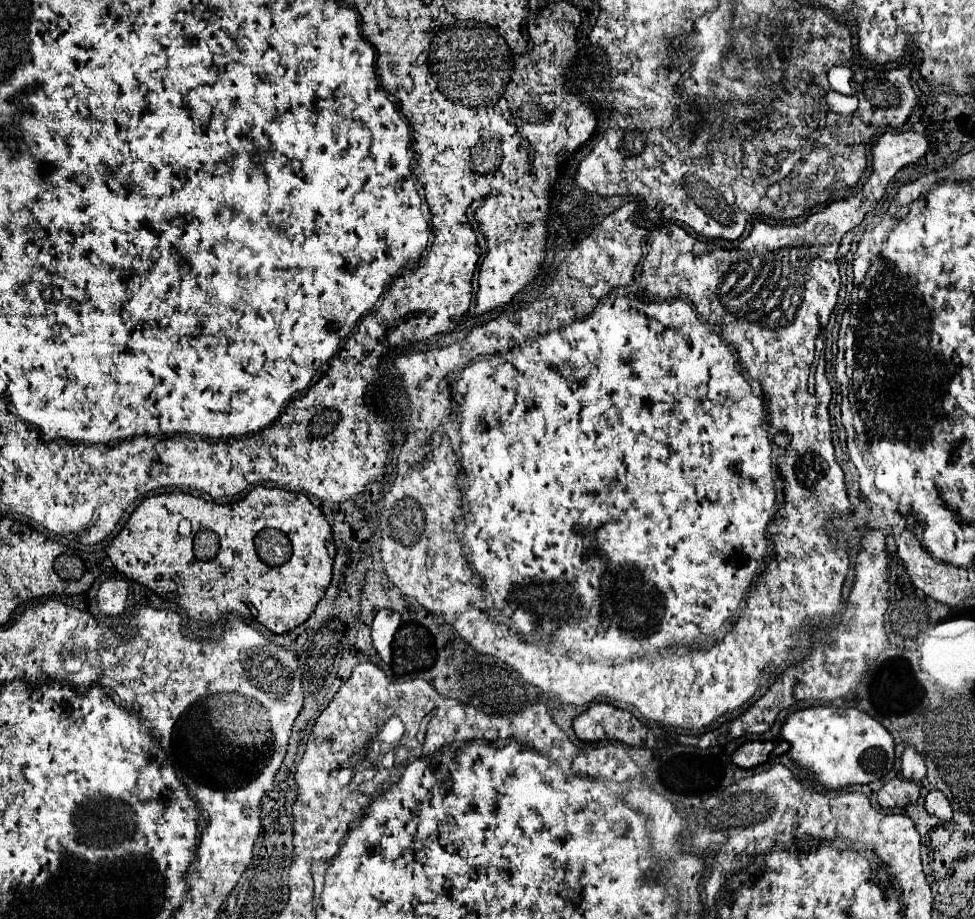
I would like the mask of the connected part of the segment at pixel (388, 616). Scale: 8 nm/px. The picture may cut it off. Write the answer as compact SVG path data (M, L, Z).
M380 609L374 617L374 623L372 623L372 643L374 643L374 649L382 649L378 645L386 645L384 649L388 649L388 643L390 641L396 641L396 637L400 639L400 635L396 635L396 629L400 627L400 615L396 611L390 611L390 609Z

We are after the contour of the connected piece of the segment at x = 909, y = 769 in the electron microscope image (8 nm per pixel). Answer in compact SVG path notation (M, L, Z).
M906 747L902 753L902 775L914 783L922 781L926 775L926 765L924 765L920 753L912 747Z

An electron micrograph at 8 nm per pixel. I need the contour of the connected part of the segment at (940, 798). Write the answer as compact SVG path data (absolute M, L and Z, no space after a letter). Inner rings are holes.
M930 791L926 795L926 811L938 819L952 819L952 809L942 791Z

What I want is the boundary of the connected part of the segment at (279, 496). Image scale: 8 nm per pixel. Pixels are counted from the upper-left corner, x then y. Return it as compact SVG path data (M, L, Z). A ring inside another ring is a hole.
M260 485L260 487L254 487L242 501L234 505L220 505L188 493L166 493L166 495L148 497L130 515L130 527L126 521L122 531L108 543L108 547L104 549L104 555L112 561L114 569L126 575L128 579L134 579L136 583L148 587L158 595L164 595L164 597L174 595L178 605L186 611L190 623L194 623L194 633L214 625L220 617L229 613L241 613L248 617L251 613L252 619L264 625L268 631L282 633L282 631L292 631L312 615L316 603L322 599L322 595L326 593L326 587L330 585L332 561L334 561L336 549L332 543L332 529L324 513L318 507L314 507L304 493L292 493L292 491ZM200 529L212 529L220 537L218 555L210 561L200 561L192 555L192 539ZM262 529L278 529L284 535L288 535L292 543L290 559L286 559L278 567L262 563L256 553L254 537Z

